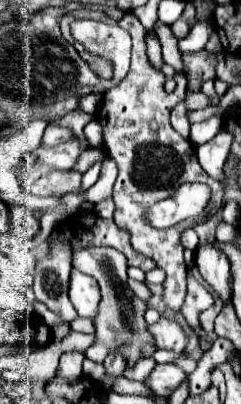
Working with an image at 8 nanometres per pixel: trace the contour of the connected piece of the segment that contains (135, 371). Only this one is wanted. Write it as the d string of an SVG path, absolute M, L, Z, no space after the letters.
M141 358L141 362L137 362L135 366L127 366L123 370L123 376L129 378L129 380L139 380L141 382L143 378L147 378L151 374L153 366L155 366L153 358Z

